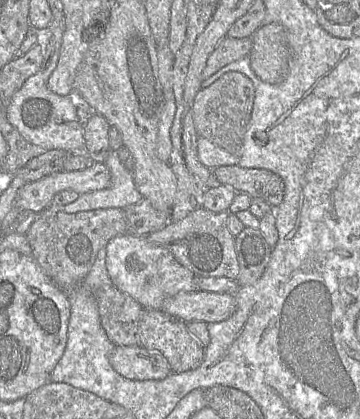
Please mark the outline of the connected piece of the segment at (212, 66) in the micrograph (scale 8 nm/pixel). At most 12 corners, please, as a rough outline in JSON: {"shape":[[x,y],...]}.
{"shape":[[225,36],[209,55],[201,79],[248,56],[251,37]]}

